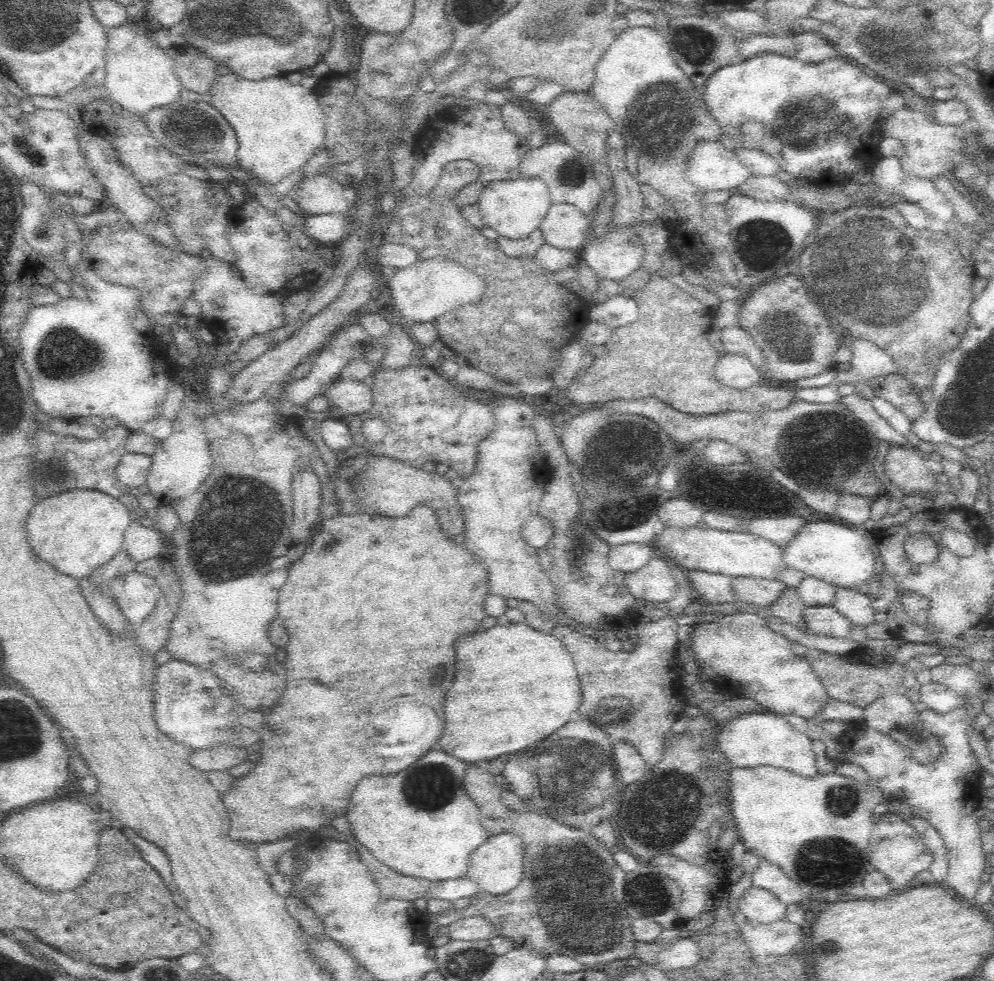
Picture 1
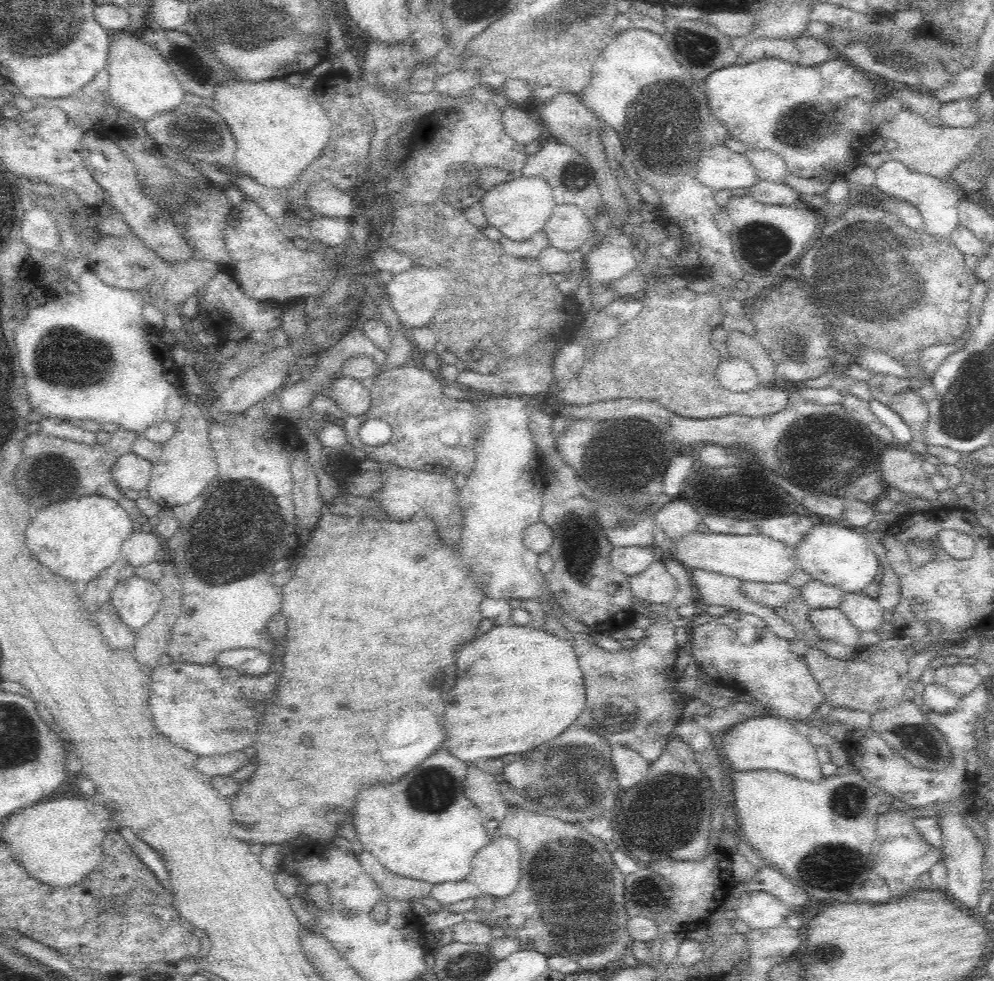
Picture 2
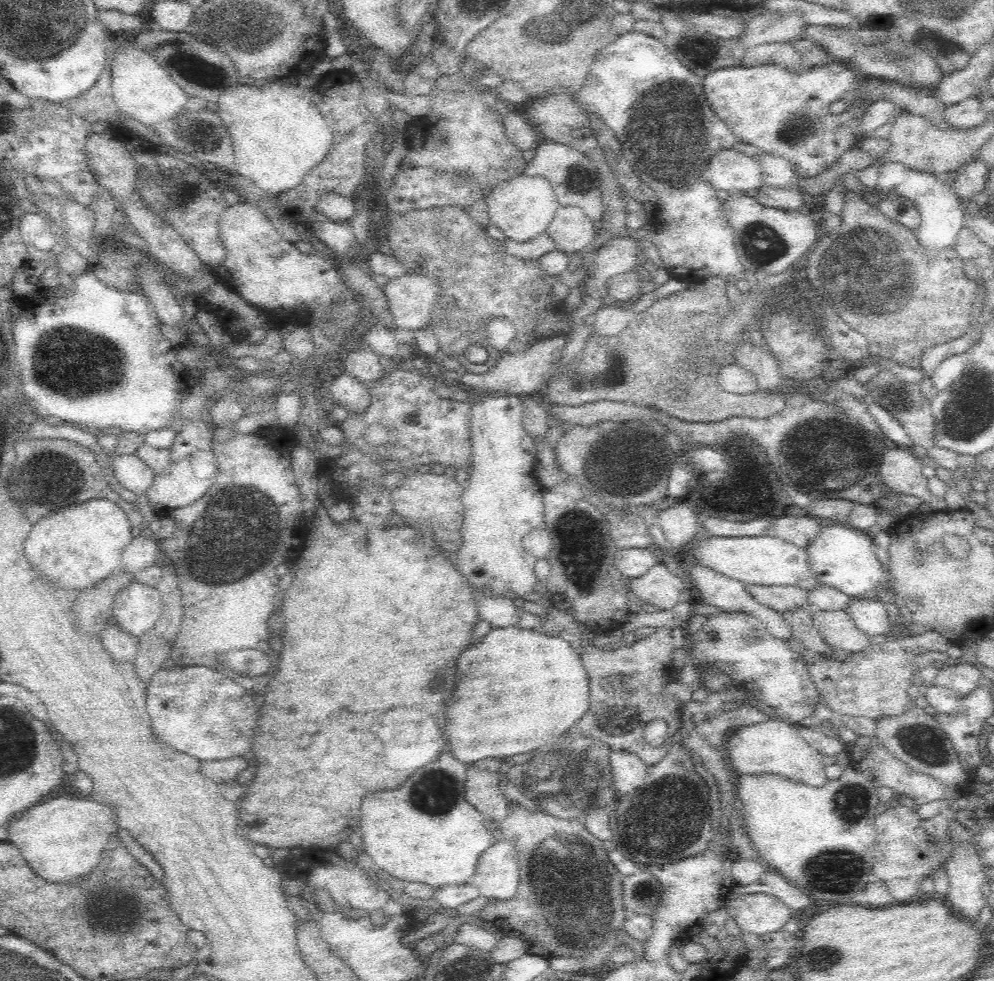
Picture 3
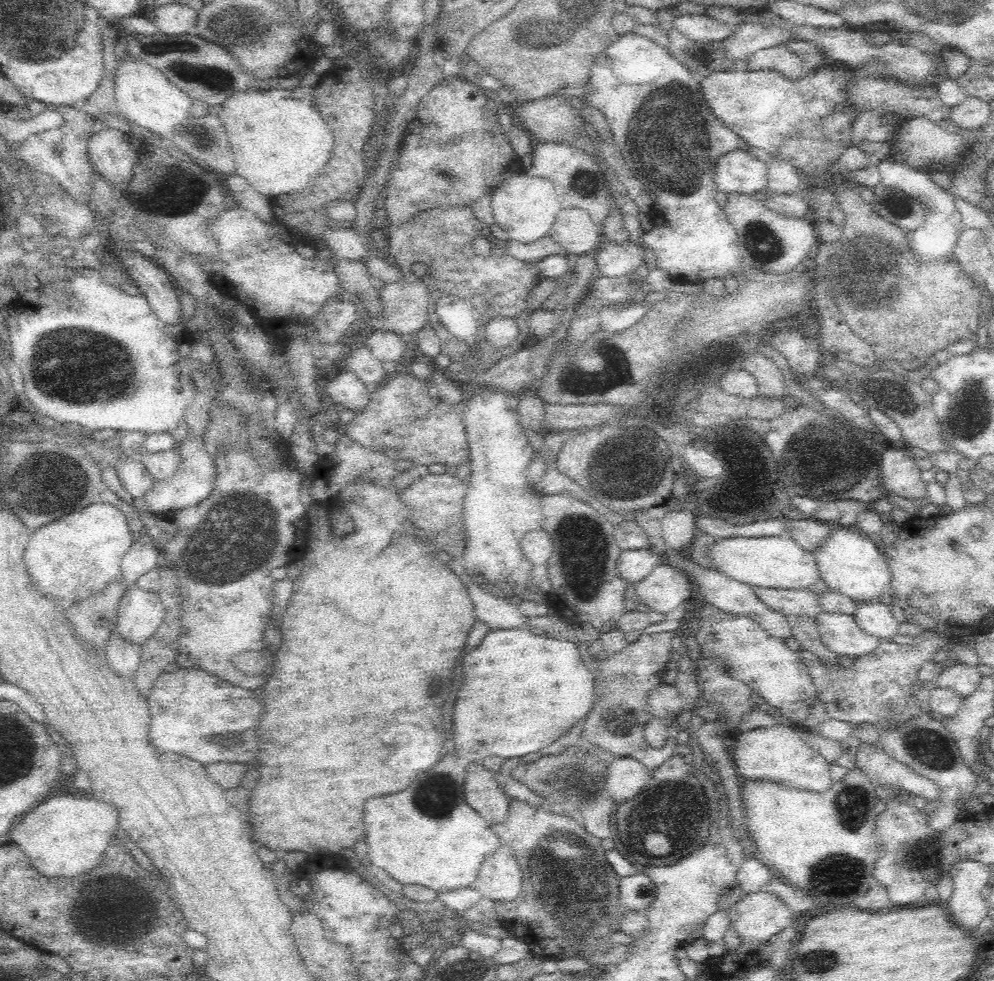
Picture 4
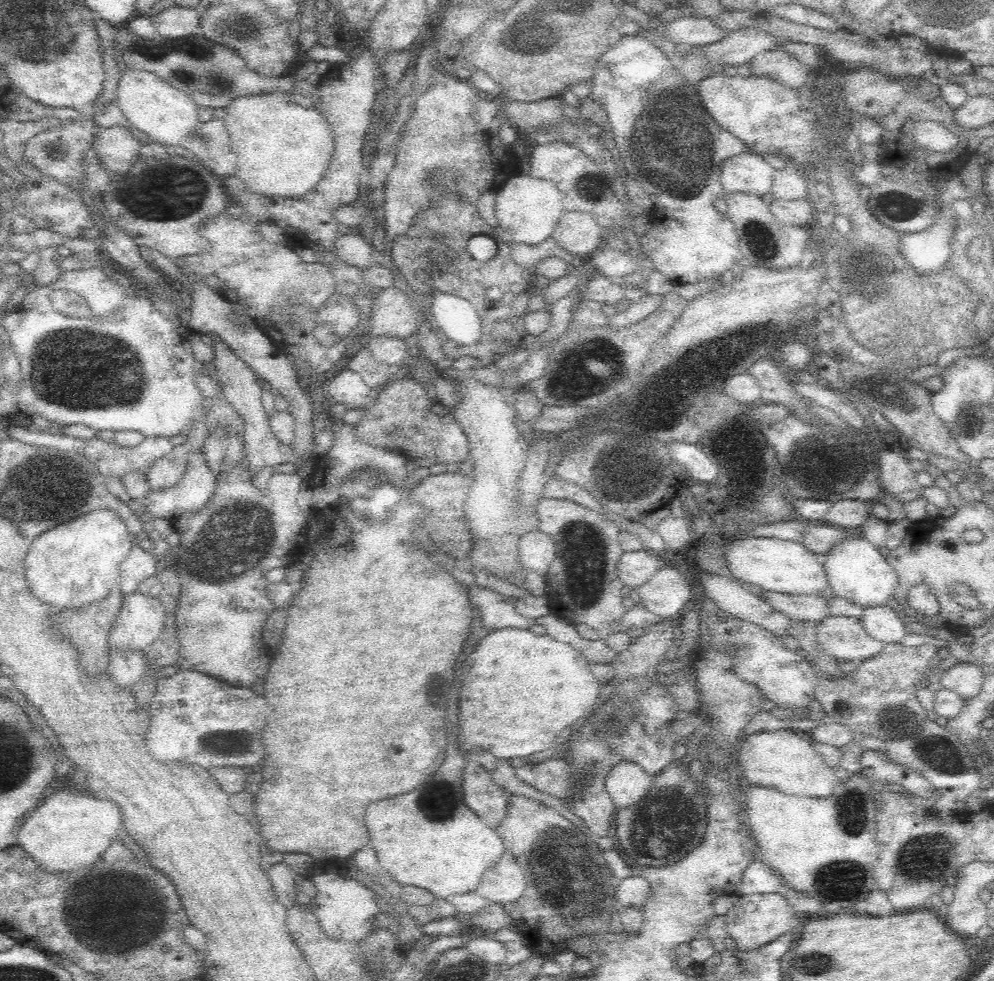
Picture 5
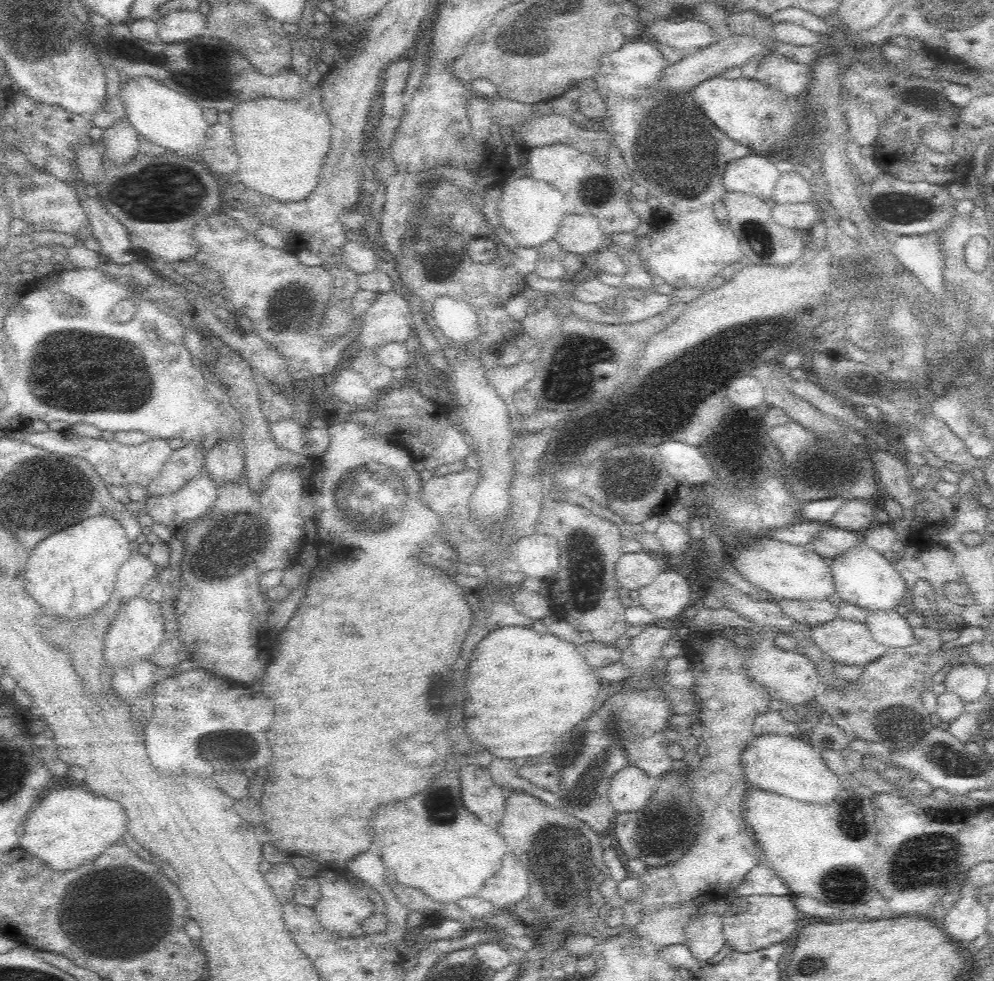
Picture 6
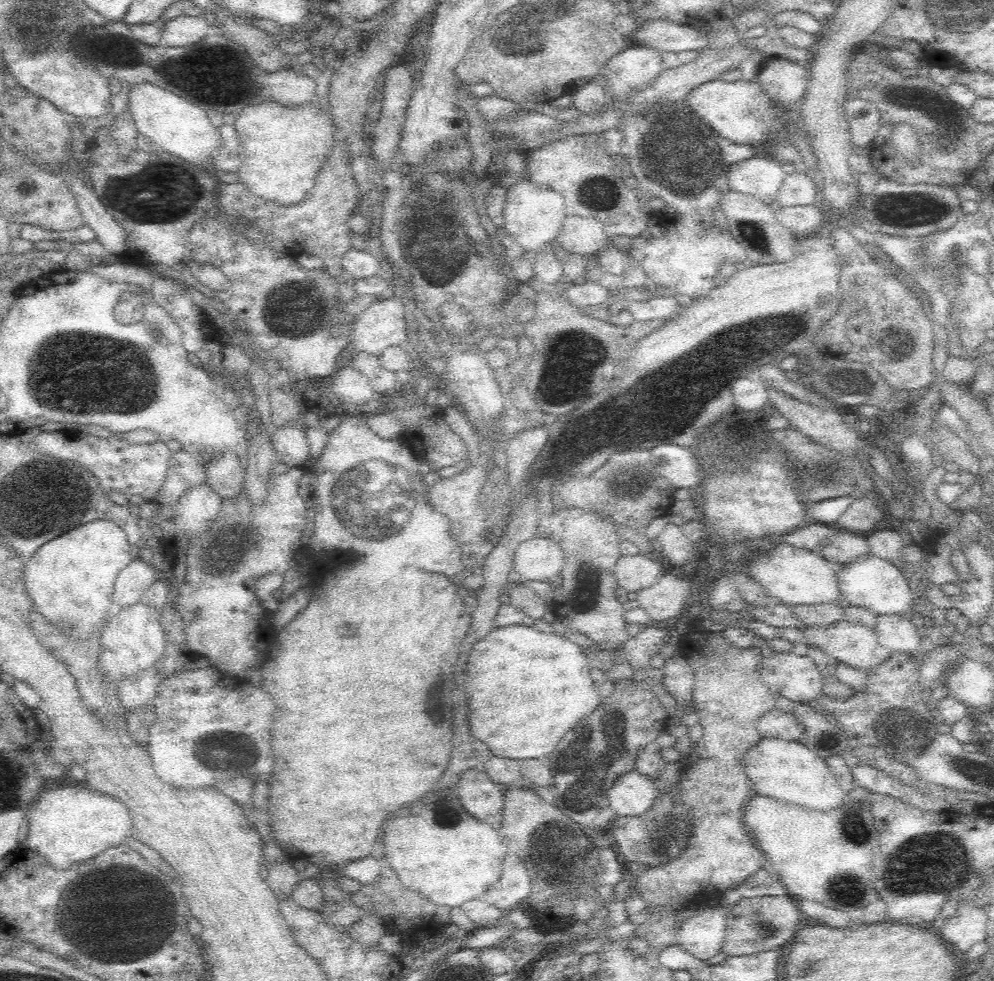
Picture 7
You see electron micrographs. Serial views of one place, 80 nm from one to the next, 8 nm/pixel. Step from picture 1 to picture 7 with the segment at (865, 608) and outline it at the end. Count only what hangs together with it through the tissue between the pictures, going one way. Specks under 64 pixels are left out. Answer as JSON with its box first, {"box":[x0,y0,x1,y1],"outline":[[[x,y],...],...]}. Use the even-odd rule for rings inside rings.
{"box":[874,614,923,653],"outline":[[[906,614],[878,616],[874,631],[877,634],[878,642],[893,652],[912,653],[923,642],[922,634]]]}

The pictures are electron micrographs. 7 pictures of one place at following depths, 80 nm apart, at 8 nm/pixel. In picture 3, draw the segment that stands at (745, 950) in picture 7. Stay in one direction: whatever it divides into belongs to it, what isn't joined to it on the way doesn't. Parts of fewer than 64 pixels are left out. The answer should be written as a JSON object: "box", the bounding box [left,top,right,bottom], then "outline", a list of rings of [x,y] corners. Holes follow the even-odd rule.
{"box":[726,894,792,937],"outline":[[[769,894],[740,895],[738,901],[728,903],[726,908],[740,931],[760,937],[780,930],[792,918],[790,909]]]}

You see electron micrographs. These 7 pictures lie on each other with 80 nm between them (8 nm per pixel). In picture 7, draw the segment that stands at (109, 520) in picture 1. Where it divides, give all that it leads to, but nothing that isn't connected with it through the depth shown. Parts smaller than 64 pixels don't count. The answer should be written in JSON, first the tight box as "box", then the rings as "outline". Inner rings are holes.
{"box":[24,520,135,640],"outline":[[[94,520],[82,524],[42,548],[38,548],[24,570],[26,592],[34,602],[34,610],[40,612],[50,624],[70,628],[74,640],[88,638],[102,622],[116,616],[128,606],[112,602],[116,577],[135,557],[124,530],[114,521]]]}

